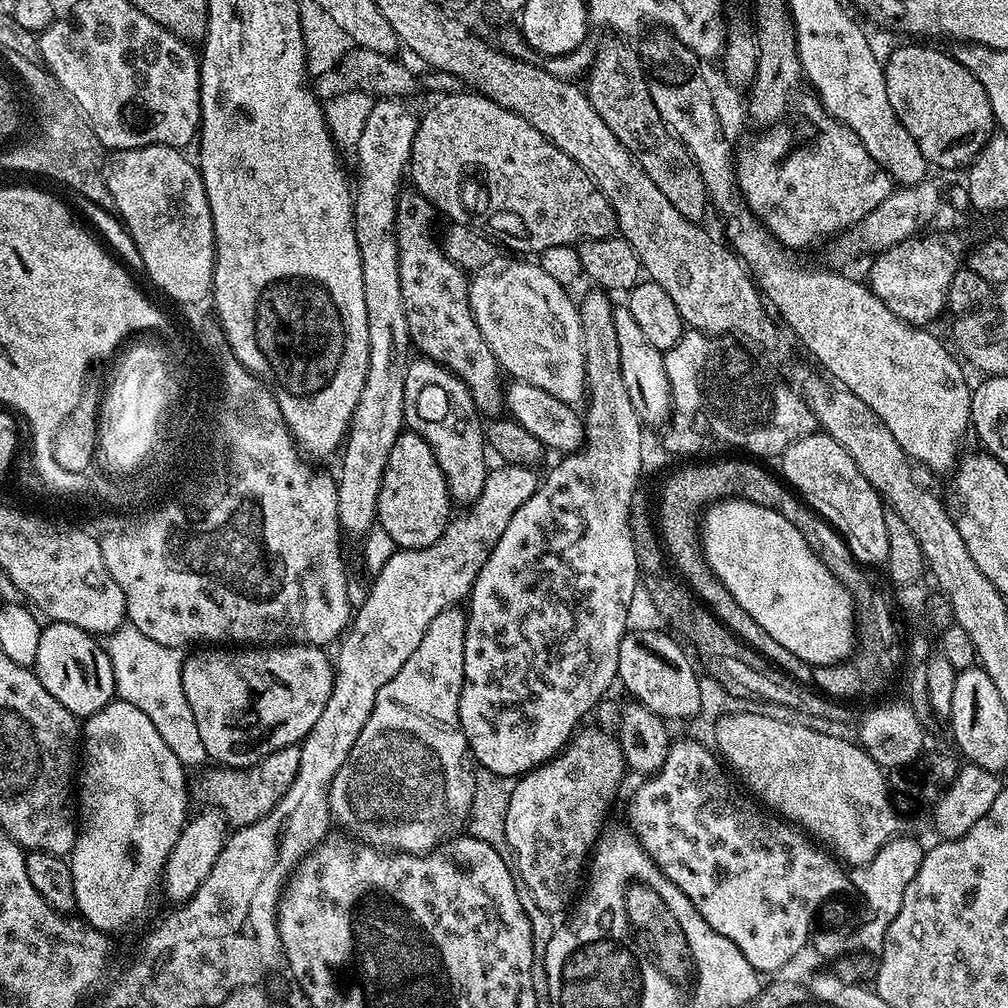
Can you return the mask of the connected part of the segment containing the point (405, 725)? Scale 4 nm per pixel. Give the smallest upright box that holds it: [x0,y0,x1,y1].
[328,606,474,856]

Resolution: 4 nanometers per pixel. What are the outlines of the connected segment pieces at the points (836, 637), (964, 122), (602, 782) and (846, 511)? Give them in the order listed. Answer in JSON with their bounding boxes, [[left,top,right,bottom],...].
[[698,498,858,666],[883,42,996,169],[506,727,626,914],[778,430,890,566]]

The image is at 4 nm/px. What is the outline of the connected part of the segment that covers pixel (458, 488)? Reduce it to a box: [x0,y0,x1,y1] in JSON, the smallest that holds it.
[404,359,490,506]

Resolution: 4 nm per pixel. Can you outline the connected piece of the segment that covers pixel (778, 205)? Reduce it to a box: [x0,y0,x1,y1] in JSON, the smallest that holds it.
[734,98,894,250]

